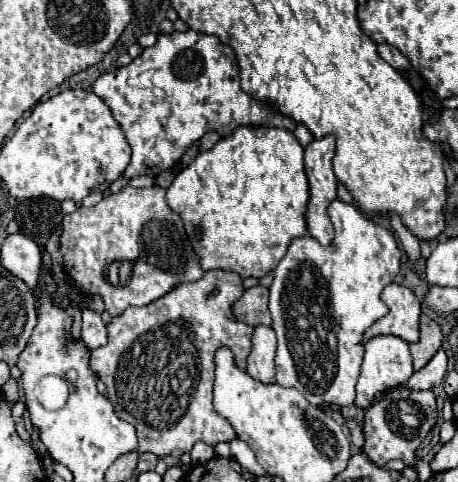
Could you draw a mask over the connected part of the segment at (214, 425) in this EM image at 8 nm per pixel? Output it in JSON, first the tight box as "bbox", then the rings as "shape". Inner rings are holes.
{"bbox":[89,271,253,457],"shape":[[[207,271],[197,283],[175,287],[169,295],[163,295],[149,305],[129,307],[123,315],[113,317],[107,327],[107,345],[89,353],[89,367],[107,385],[107,397],[117,415],[135,425],[141,453],[173,453],[173,457],[181,457],[183,453],[189,453],[197,441],[217,445],[237,437],[233,427],[229,427],[229,421],[213,411],[213,351],[227,345],[237,355],[237,363],[245,367],[253,327],[237,323],[233,315],[229,315],[229,307],[243,291],[243,279],[235,271]]]}

